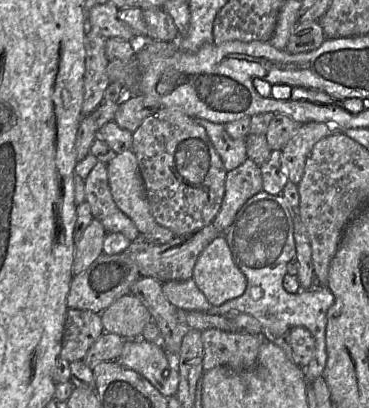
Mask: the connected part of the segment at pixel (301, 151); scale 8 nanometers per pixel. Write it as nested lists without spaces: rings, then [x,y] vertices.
[[[325,123],[301,124],[296,133],[281,149],[283,165],[289,180],[298,185],[304,174],[307,157],[314,145],[323,138],[343,131],[338,126]]]

